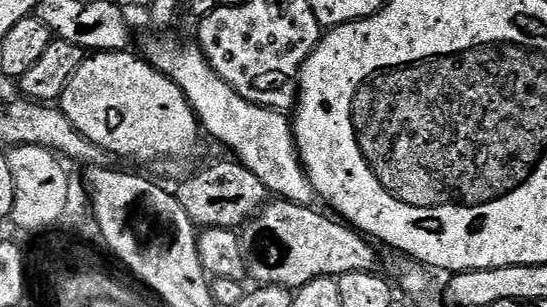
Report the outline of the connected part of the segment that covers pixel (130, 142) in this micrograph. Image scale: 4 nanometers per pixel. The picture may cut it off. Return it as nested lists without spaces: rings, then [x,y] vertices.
[[[130,50],[101,51],[92,54],[90,57],[84,58],[83,64],[73,73],[73,77],[69,80],[67,87],[63,90],[61,110],[65,113],[65,117],[69,117],[69,121],[86,137],[86,139],[93,141],[97,145],[101,145],[101,149],[105,149],[110,155],[116,156],[120,160],[140,159],[141,162],[147,163],[150,159],[175,159],[178,155],[183,155],[186,151],[193,150],[195,142],[198,141],[199,135],[201,136],[201,128],[199,126],[199,118],[193,113],[193,109],[189,105],[185,93],[181,93],[181,89],[178,85],[169,77],[162,75],[156,67],[151,66],[146,58],[138,59],[137,56],[131,54],[132,52]]]

